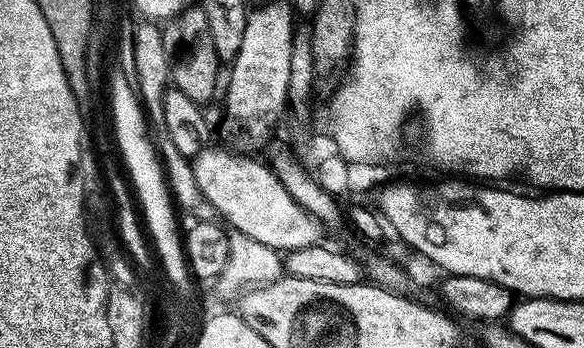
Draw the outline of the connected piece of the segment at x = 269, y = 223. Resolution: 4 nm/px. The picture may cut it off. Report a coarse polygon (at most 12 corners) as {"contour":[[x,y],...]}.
{"contour":[[208,146],[191,169],[234,231],[280,254],[324,239],[254,155]]}

